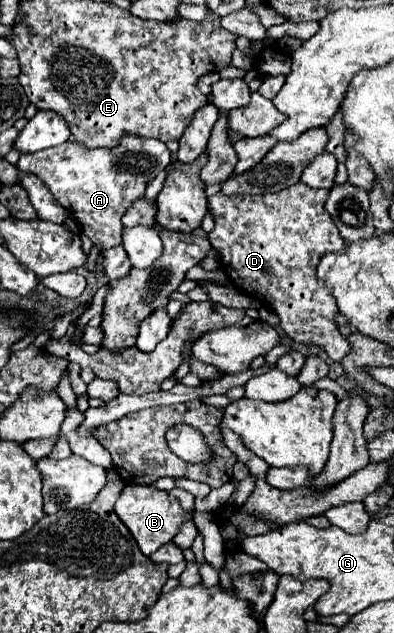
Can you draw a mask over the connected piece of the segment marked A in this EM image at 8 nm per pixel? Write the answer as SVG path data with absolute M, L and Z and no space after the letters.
M126 135L116 149L86 149L84 145L66 141L38 153L22 153L18 169L38 175L54 193L56 201L78 221L82 233L90 237L98 251L104 251L120 245L122 215L136 199L144 197L148 183L170 161L170 151L162 141Z

